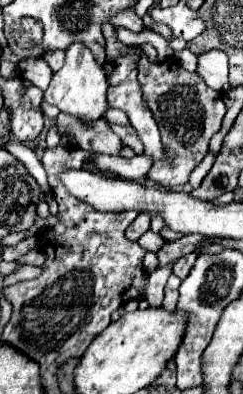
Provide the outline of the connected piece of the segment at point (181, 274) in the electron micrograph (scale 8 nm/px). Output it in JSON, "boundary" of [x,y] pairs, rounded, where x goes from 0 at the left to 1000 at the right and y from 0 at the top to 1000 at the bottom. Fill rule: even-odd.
{"boundary":[[[794,637],[794,642],[778,642],[778,647],[761,647],[753,657],[737,657],[737,662],[720,662],[720,673],[712,673],[712,693],[737,703],[737,708],[761,708],[770,703],[770,693],[786,688],[786,678],[794,678],[794,668],[802,668],[802,657],[811,657],[811,642]]]}

